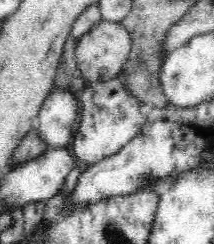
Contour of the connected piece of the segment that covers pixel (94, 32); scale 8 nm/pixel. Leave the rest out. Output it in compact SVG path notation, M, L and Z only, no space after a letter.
M111 21L97 22L76 44L77 69L86 82L105 82L120 77L124 71L130 51L132 39L129 32L121 25Z

